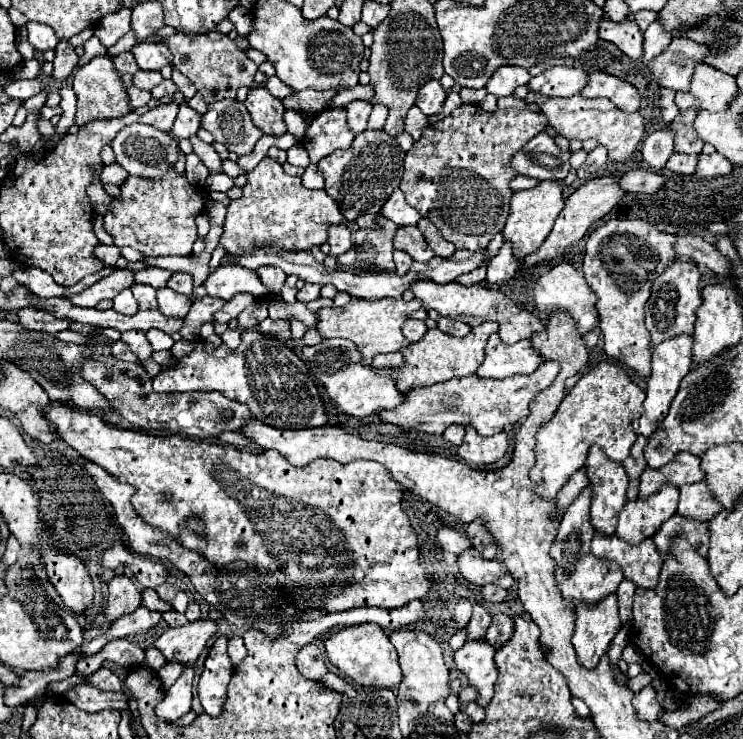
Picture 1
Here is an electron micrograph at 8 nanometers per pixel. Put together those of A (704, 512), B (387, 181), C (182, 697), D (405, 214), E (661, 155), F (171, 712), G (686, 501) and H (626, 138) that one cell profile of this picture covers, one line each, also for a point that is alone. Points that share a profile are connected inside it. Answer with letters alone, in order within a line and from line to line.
A G
B
C F
D
E
H

